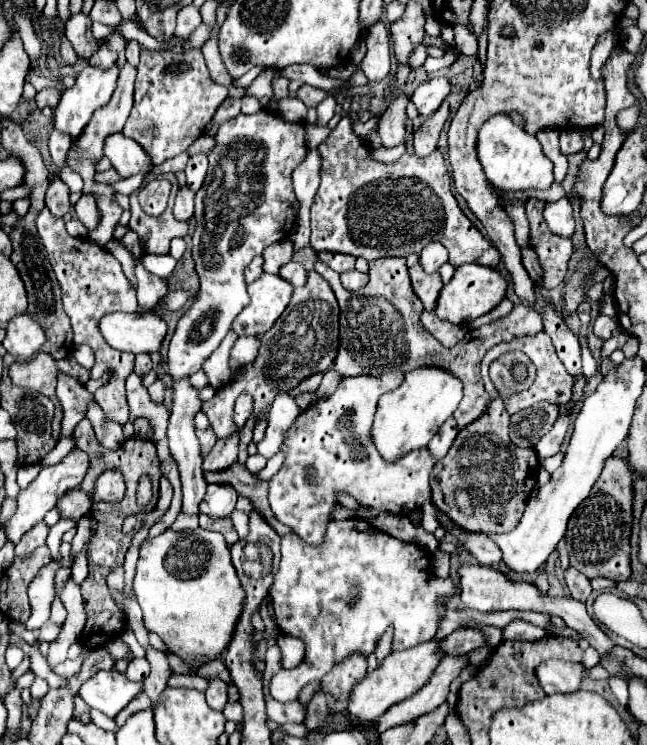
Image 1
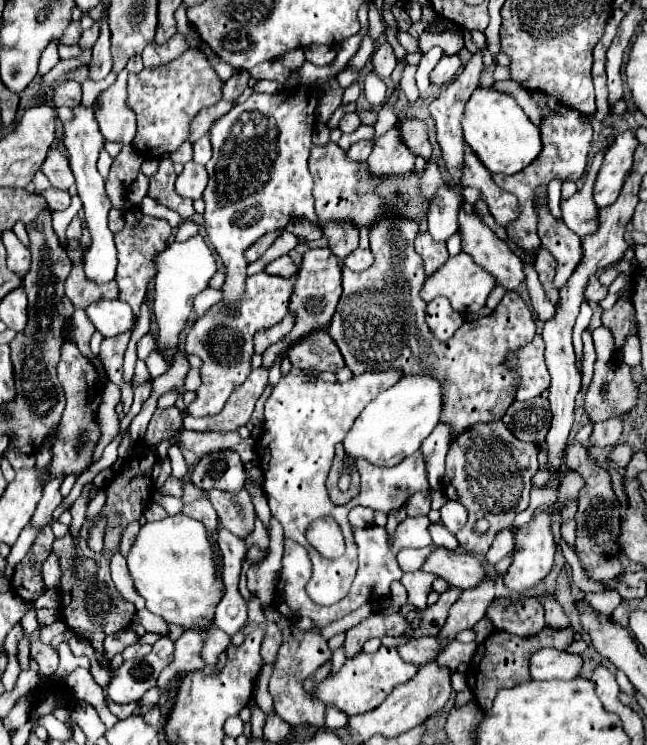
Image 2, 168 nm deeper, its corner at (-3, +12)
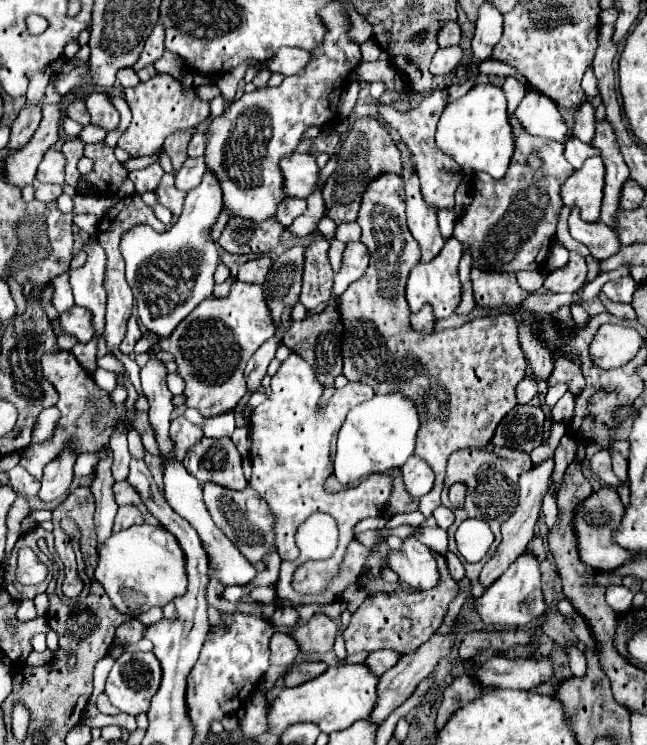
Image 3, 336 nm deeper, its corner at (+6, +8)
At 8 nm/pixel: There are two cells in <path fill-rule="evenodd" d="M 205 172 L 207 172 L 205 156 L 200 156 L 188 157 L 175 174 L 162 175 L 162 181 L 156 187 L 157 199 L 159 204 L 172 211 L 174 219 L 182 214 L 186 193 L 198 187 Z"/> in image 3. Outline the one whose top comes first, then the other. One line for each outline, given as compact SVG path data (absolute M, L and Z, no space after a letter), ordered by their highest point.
M205 156L188 157L175 173L176 189L188 193L192 188L197 188L205 172L207 172Z
M166 173L162 175L162 181L156 187L156 194L159 204L169 208L174 219L182 214L186 192L176 189L175 174Z

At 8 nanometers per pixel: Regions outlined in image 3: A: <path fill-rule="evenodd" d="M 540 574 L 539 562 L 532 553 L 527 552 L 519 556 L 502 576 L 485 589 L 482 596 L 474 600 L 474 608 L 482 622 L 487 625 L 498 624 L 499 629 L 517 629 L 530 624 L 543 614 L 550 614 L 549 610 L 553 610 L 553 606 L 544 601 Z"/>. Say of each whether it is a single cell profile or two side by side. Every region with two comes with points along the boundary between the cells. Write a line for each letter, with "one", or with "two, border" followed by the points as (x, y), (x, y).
A: one

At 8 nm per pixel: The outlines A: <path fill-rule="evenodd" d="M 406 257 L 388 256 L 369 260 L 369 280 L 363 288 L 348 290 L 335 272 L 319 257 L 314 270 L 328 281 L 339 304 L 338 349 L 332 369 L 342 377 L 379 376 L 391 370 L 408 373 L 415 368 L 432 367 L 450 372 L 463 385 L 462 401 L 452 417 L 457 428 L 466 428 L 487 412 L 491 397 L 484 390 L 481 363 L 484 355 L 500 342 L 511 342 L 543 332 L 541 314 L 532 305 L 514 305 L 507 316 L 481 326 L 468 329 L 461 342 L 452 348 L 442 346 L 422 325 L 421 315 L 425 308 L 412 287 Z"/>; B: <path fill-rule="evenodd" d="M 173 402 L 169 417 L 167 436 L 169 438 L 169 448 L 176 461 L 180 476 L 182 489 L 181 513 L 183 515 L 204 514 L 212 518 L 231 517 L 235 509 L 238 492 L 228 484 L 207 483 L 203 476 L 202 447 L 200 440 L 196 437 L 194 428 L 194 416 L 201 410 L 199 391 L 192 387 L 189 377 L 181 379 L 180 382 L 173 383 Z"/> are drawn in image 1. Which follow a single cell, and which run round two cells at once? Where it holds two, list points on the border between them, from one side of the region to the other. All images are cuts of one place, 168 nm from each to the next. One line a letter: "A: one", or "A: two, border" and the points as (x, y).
A: one
B: two, border (207, 483), (205, 493), (198, 507), (199, 513)

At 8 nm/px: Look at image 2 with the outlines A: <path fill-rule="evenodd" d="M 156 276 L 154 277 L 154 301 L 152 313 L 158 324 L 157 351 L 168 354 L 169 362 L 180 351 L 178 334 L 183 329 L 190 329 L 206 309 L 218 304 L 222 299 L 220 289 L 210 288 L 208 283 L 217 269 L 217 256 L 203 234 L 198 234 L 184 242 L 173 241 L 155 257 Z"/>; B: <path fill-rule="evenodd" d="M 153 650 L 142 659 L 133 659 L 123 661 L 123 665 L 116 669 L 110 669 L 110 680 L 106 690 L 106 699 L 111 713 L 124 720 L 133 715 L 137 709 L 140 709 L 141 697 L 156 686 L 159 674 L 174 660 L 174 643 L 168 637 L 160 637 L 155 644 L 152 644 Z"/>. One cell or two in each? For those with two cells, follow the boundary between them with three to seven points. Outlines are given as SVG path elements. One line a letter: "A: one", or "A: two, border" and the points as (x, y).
A: two, border (209, 286), (192, 300), (191, 316), (185, 322), (186, 327)
B: two, border (107, 699), (116, 703), (138, 701)

